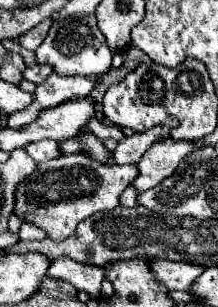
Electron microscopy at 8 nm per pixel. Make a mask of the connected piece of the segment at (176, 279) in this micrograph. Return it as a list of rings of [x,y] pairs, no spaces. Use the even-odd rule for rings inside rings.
[[[160,257],[150,259],[148,265],[162,285],[166,285],[168,289],[180,289],[180,291],[186,291],[190,283],[202,273],[202,265],[194,265],[186,261],[170,261]]]

